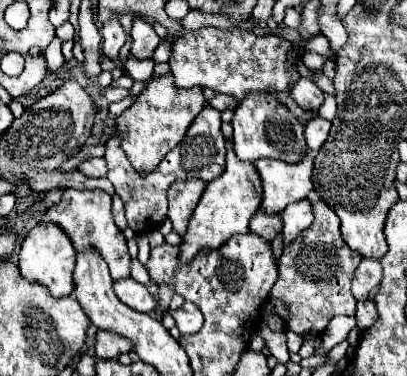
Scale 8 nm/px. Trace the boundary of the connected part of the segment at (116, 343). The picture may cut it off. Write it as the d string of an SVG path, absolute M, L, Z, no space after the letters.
M97 331L97 343L95 353L101 359L115 359L119 353L131 353L133 345L123 335L111 333L111 331Z

